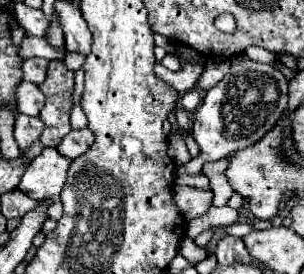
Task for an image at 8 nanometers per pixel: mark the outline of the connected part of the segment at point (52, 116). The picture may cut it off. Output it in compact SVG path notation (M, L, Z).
M51 61L47 79L39 85L39 89L47 97L45 107L39 115L45 121L41 143L45 147L57 147L61 139L71 131L69 111L73 93L73 71L69 71L63 61Z

